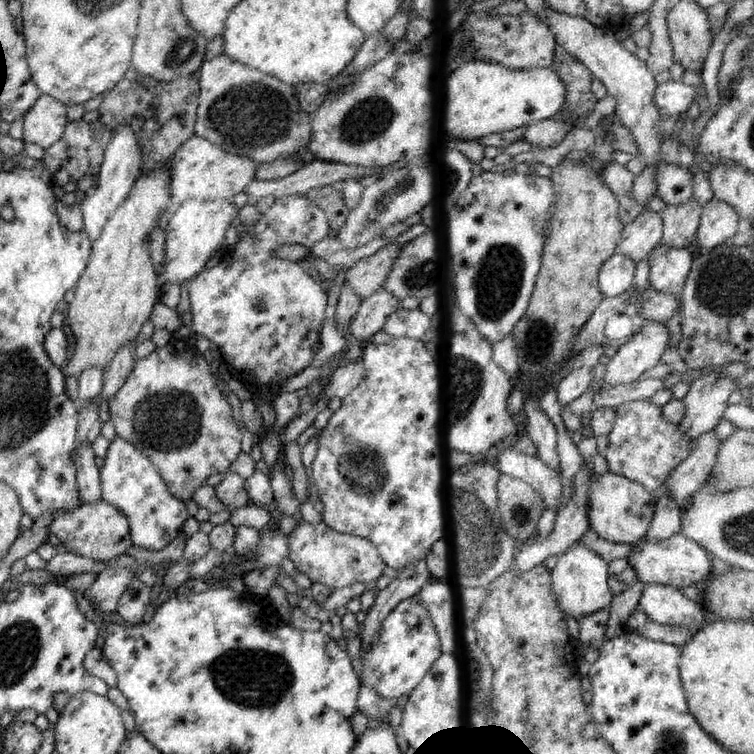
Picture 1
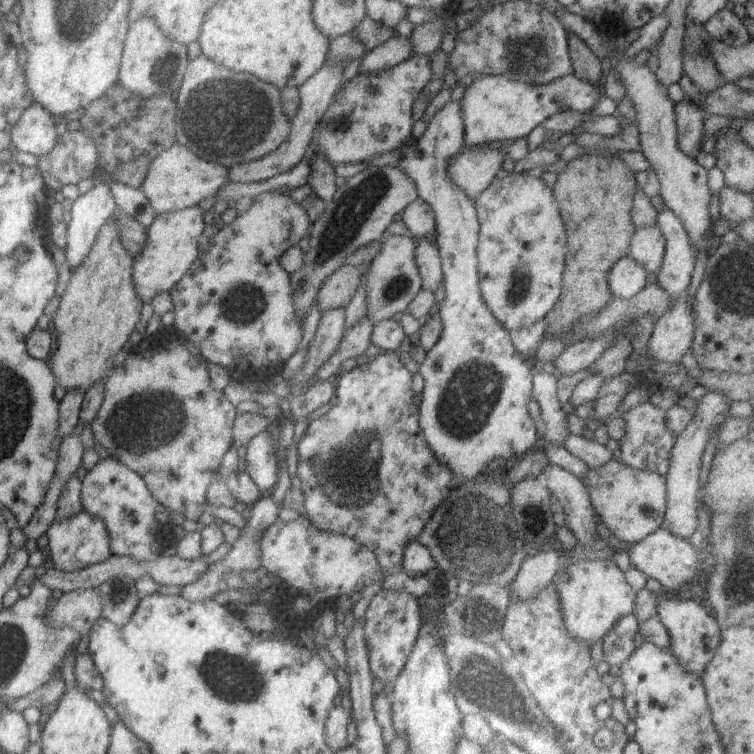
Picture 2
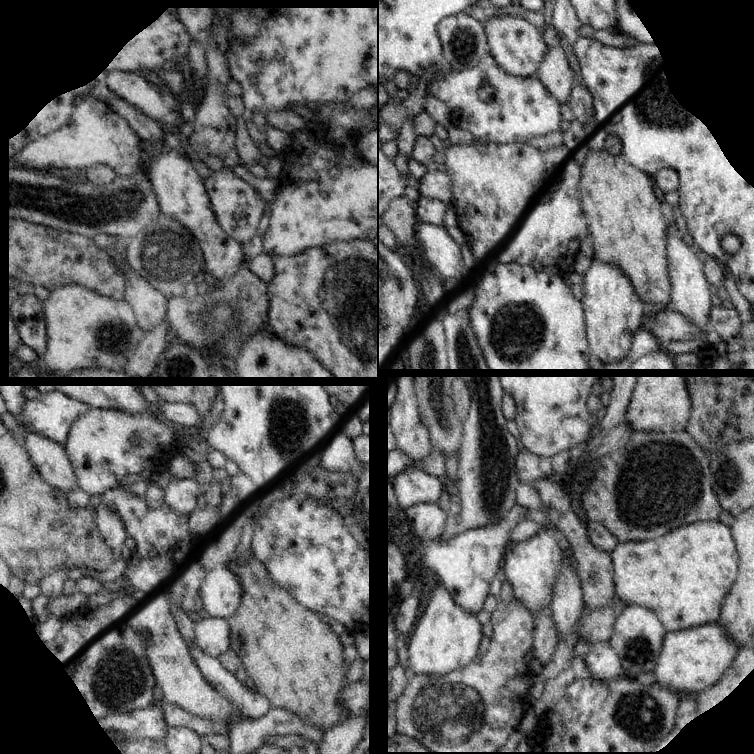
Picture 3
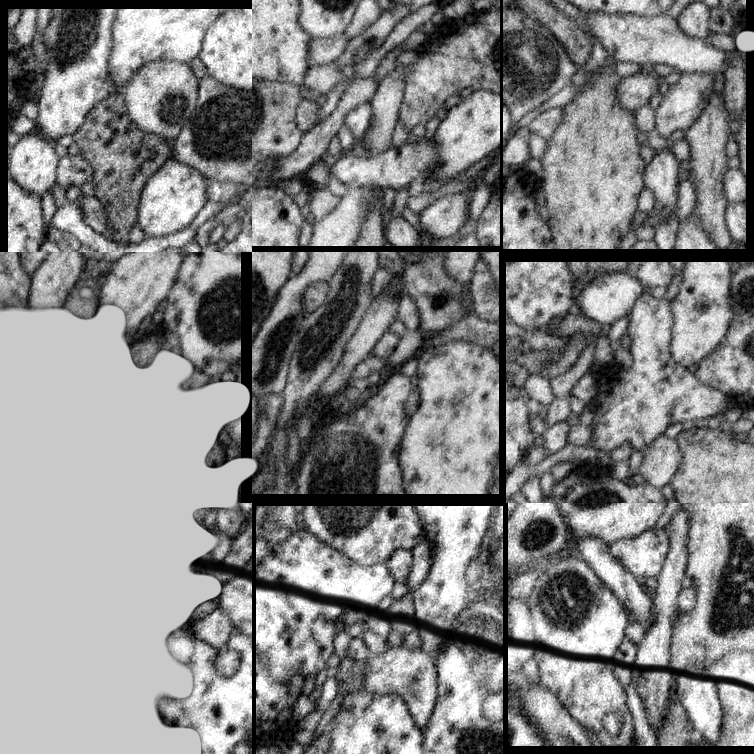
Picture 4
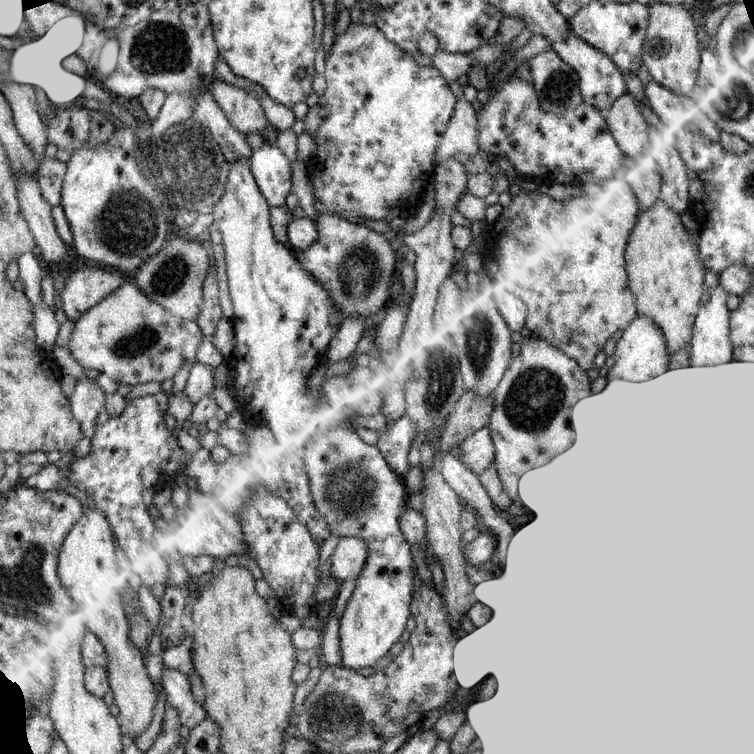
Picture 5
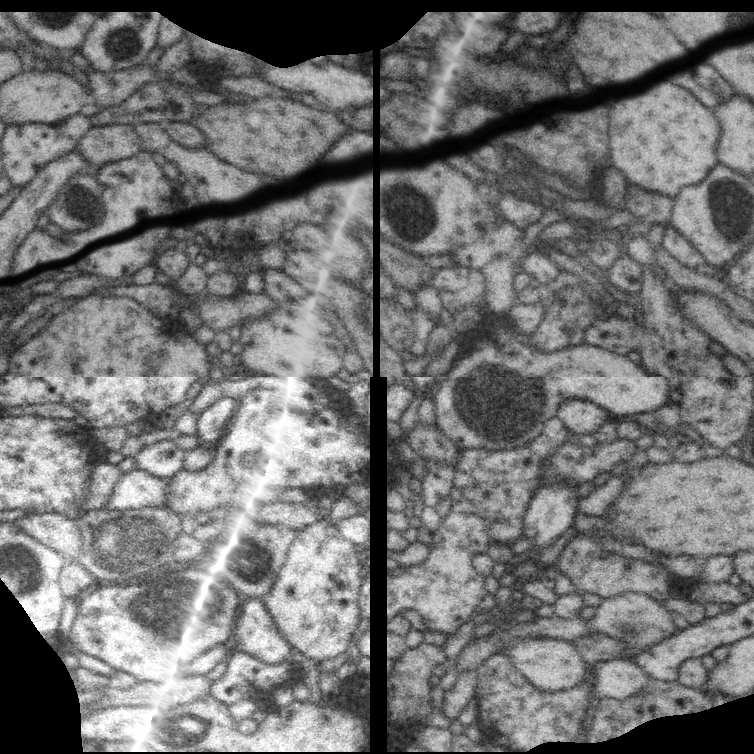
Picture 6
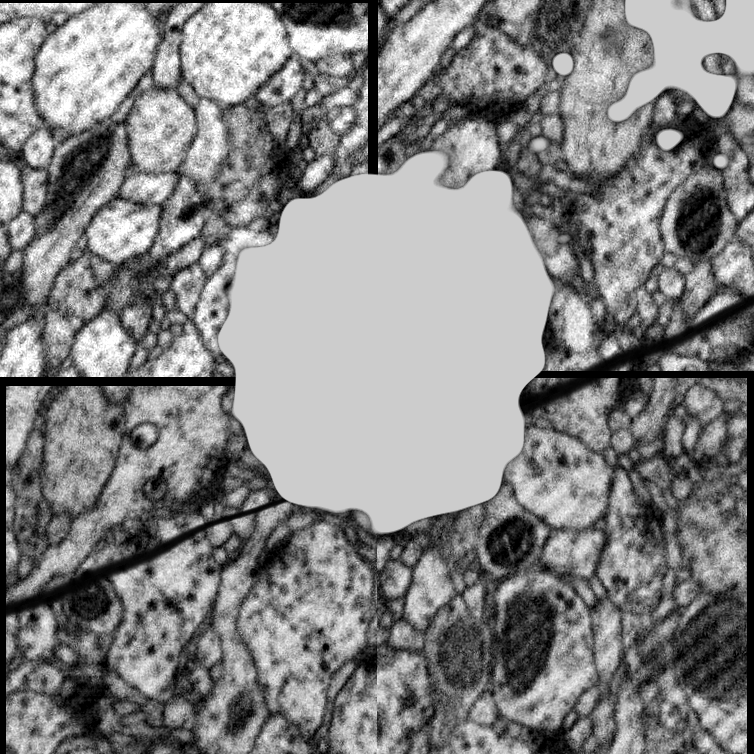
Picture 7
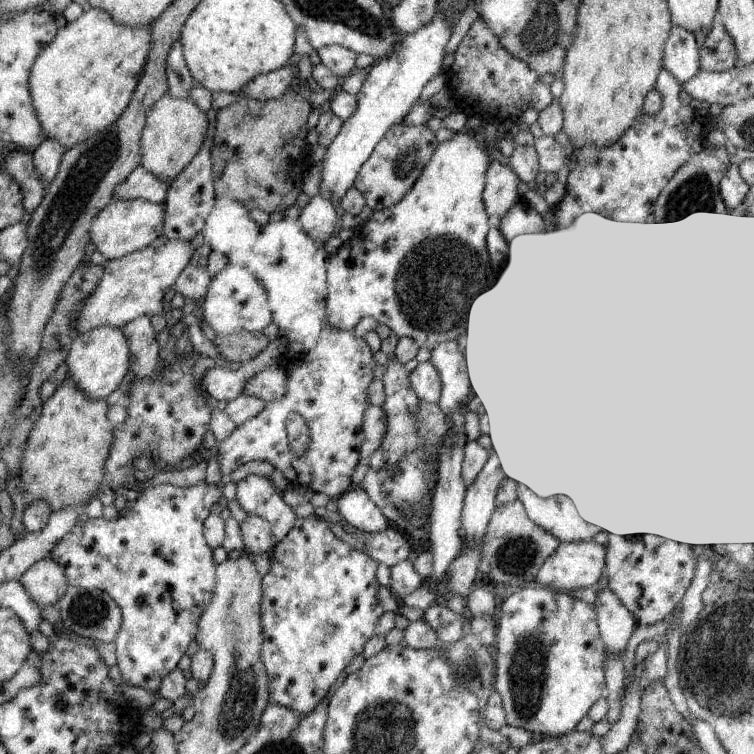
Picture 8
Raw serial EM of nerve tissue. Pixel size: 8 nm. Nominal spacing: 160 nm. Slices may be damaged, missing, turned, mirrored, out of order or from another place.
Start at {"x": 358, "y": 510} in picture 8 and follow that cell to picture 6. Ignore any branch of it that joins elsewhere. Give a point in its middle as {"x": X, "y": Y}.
{"x": 210, "y": 424}

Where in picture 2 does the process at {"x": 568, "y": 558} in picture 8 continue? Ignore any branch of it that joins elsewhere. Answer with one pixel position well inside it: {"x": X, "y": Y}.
{"x": 673, "y": 562}

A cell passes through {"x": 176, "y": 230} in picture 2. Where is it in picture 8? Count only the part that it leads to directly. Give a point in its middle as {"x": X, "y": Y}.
{"x": 100, "y": 360}

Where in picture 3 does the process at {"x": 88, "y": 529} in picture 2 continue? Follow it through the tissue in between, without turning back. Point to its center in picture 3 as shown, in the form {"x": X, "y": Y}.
{"x": 516, "y": 47}

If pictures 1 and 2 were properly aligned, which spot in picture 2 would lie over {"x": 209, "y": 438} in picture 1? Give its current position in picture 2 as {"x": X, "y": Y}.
{"x": 196, "y": 438}

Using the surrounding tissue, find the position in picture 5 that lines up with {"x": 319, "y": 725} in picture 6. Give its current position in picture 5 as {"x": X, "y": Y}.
{"x": 12, "y": 343}

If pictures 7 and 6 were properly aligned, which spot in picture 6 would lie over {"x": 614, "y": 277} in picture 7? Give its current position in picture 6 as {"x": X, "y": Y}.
{"x": 552, "y": 555}

